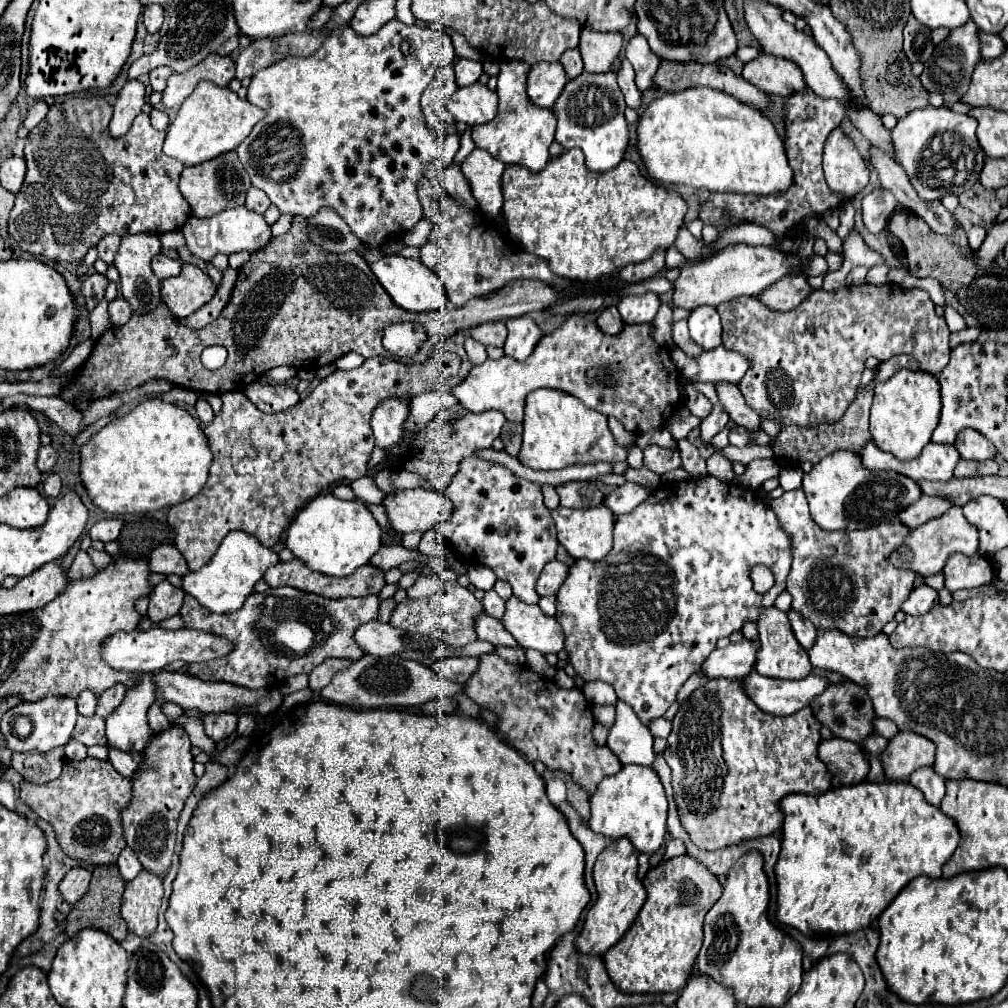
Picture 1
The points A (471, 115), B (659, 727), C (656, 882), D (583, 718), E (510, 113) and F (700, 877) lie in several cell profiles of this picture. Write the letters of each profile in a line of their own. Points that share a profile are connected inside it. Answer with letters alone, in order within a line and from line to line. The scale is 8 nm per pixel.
A
B
C F
D
E

